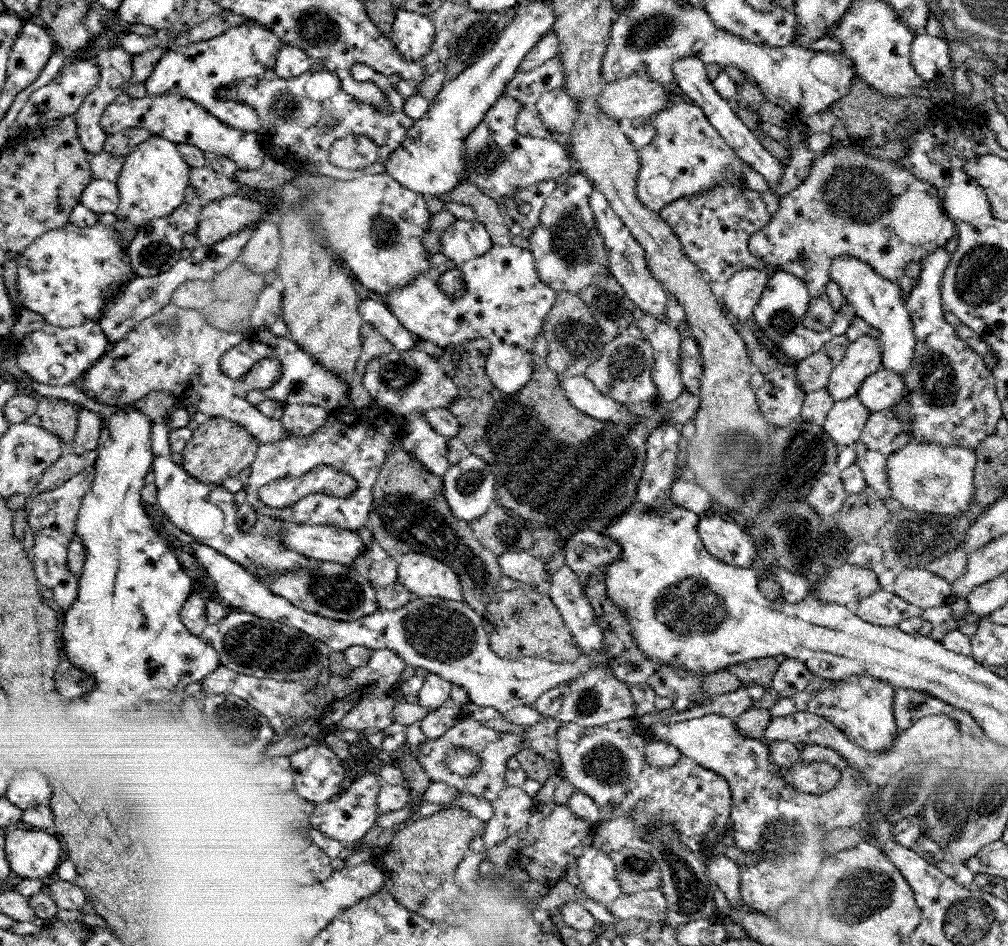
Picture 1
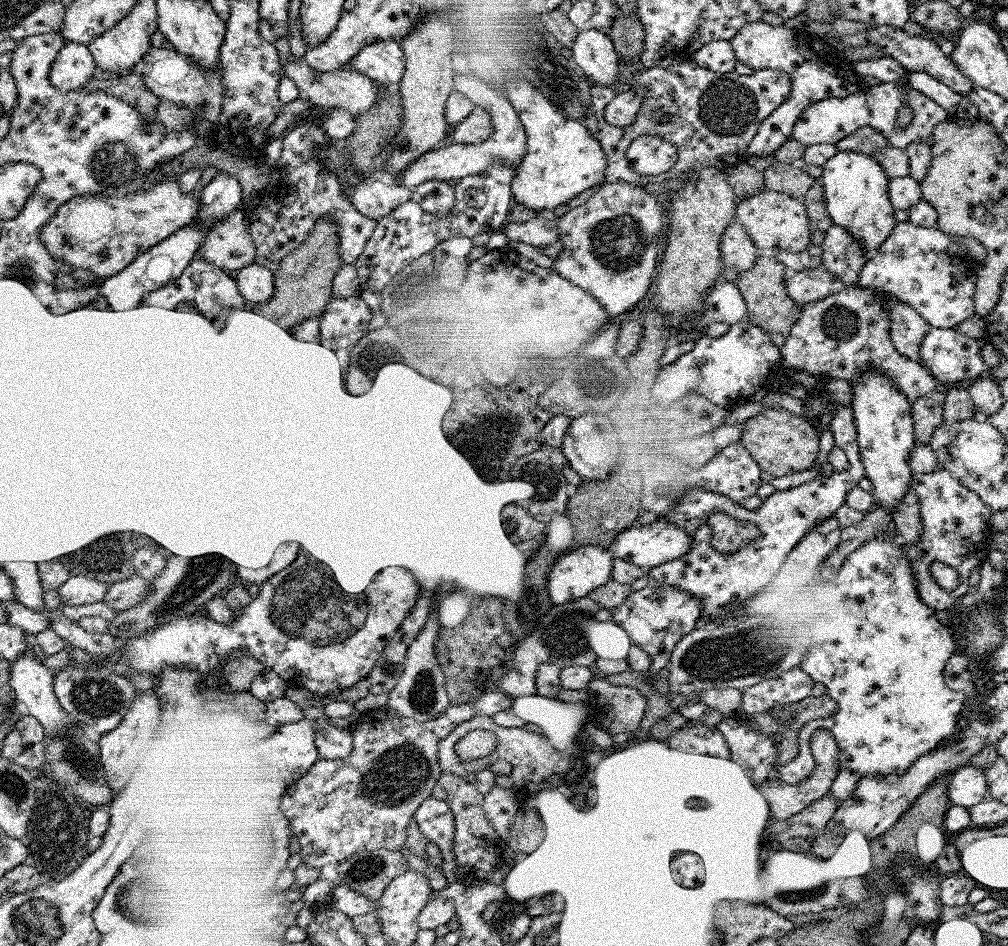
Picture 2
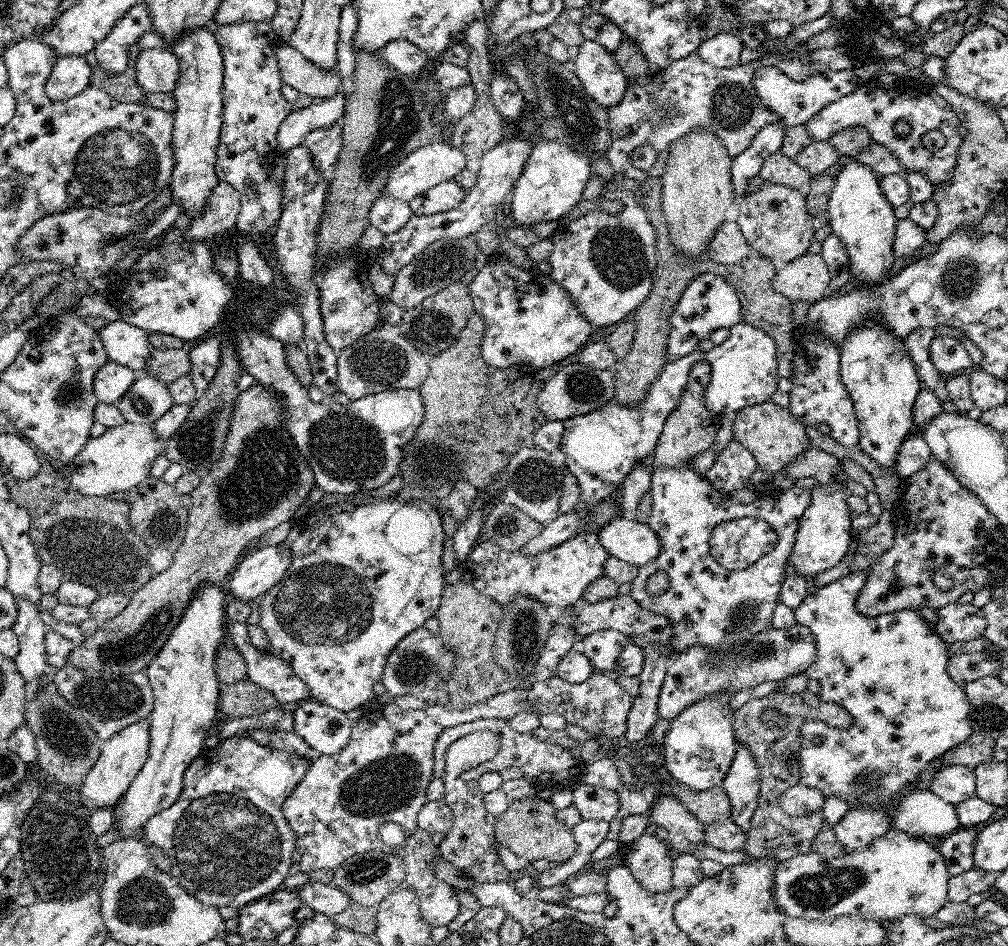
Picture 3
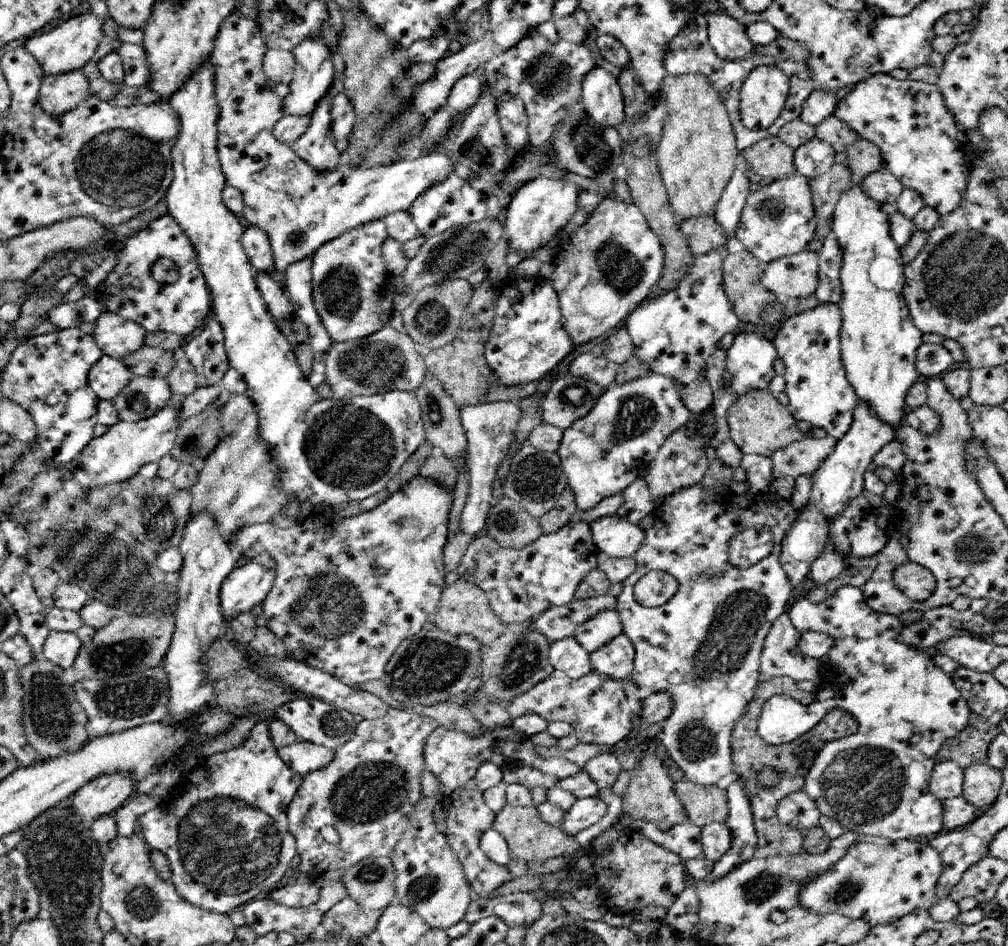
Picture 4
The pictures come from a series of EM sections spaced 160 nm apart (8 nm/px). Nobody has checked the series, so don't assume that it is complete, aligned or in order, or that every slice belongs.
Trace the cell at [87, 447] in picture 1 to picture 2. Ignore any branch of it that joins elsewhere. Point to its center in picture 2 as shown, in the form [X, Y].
[928, 410]

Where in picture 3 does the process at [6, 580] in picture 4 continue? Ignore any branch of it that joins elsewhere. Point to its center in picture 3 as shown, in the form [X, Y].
[31, 631]

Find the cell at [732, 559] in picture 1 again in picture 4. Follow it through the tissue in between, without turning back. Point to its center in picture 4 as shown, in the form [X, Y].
[248, 587]

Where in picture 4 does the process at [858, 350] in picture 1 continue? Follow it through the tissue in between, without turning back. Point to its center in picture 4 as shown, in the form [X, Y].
[117, 336]

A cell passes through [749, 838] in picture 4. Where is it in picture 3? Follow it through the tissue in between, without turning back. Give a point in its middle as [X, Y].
[743, 785]

